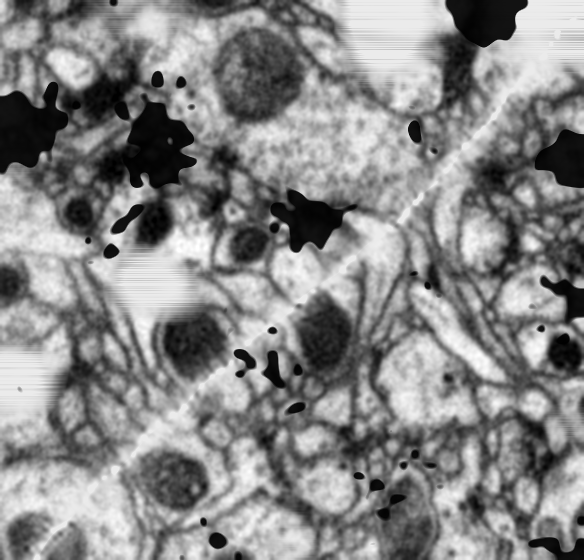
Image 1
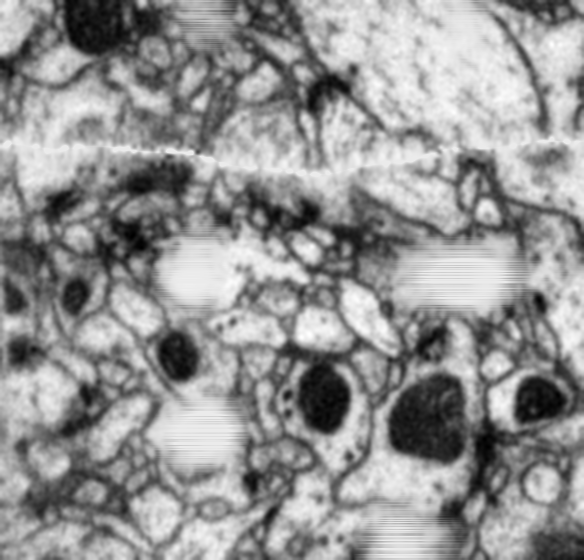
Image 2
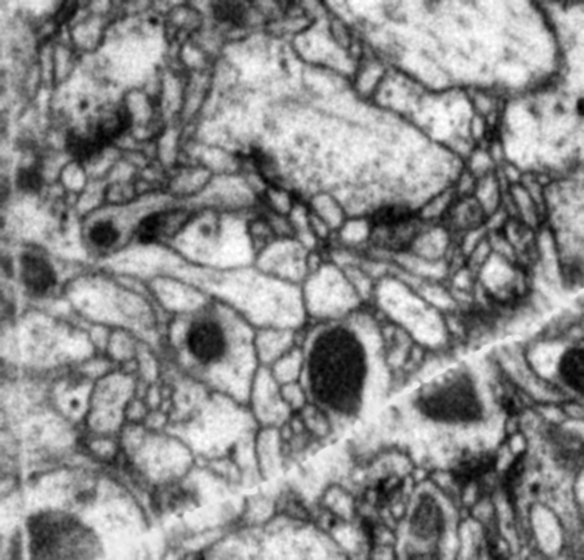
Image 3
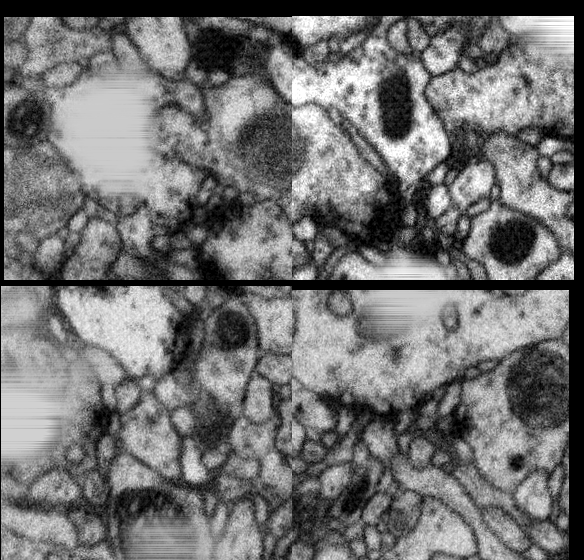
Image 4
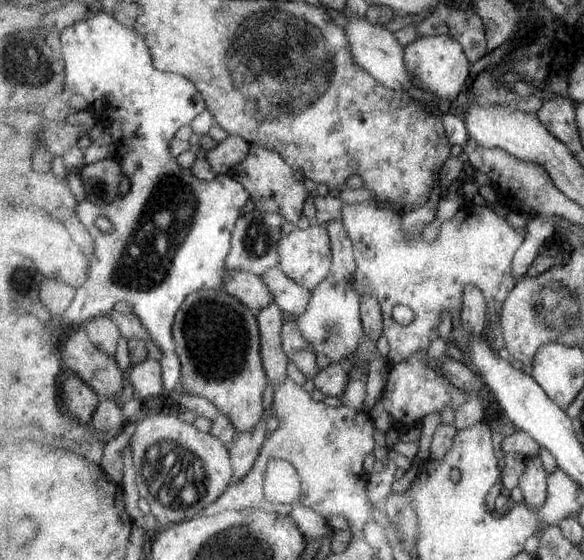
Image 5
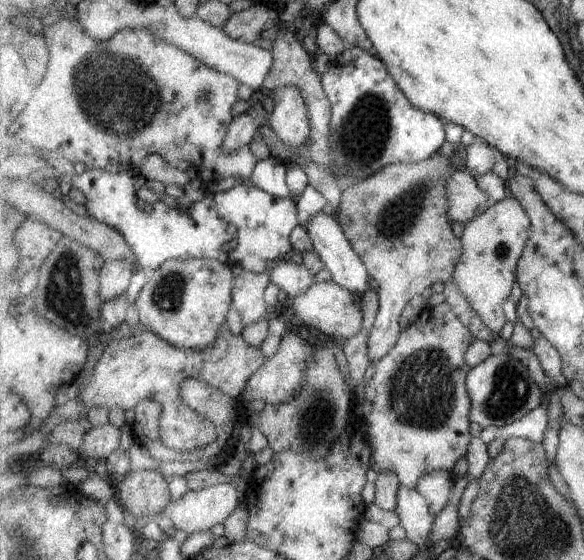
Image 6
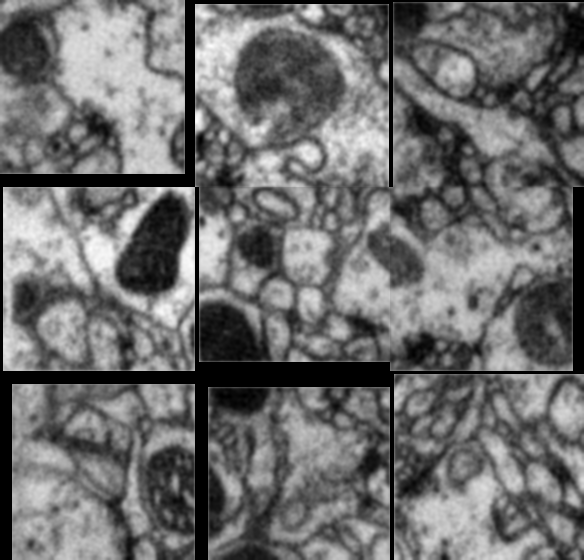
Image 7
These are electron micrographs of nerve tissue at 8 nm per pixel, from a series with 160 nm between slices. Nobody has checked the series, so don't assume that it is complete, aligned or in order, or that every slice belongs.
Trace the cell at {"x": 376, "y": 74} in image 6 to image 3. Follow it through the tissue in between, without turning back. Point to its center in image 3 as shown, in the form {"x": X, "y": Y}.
{"x": 447, "y": 117}

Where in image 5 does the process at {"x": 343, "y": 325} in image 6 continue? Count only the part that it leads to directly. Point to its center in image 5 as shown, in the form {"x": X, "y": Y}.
{"x": 306, "y": 255}

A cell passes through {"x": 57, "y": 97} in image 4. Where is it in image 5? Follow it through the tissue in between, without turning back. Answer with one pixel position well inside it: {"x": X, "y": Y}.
{"x": 171, "y": 236}

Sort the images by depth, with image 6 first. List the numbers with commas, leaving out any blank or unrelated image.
6, 2, 3, 1, 5, 7, 4

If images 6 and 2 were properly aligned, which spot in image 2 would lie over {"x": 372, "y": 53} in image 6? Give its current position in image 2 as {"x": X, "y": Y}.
{"x": 341, "y": 79}

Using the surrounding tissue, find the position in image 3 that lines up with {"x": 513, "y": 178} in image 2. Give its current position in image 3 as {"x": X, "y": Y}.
{"x": 532, "y": 154}

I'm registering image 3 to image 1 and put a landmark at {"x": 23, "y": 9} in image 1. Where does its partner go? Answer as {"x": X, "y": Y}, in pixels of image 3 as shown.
{"x": 62, "y": 18}

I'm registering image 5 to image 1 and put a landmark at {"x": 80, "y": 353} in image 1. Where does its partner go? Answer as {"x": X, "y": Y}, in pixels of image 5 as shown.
{"x": 94, "y": 336}

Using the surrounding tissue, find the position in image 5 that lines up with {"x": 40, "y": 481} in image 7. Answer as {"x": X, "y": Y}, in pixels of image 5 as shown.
{"x": 28, "y": 464}

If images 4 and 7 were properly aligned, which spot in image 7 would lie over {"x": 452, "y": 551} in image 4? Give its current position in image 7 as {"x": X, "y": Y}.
{"x": 482, "y": 490}

